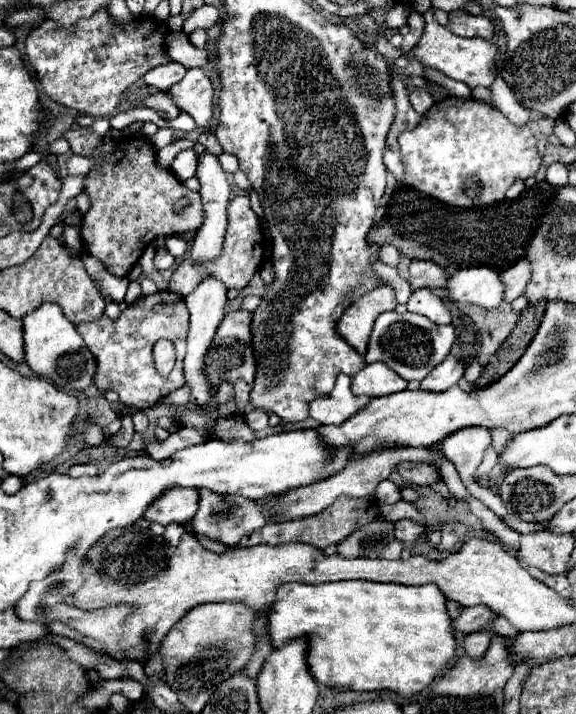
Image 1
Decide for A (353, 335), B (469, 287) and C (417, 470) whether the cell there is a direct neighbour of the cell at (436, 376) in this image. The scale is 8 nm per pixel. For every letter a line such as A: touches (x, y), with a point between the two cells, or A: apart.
A: apart
B: apart
C: apart

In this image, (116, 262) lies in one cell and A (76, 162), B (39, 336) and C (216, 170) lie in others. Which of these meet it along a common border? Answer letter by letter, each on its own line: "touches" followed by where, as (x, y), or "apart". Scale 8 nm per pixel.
A: touches (90, 167)
B: apart
C: touches (202, 208)

